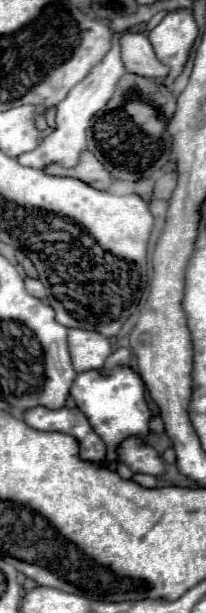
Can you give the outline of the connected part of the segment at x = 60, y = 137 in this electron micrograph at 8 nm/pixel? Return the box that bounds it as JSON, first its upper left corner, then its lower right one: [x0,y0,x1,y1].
[17,37,125,169]

